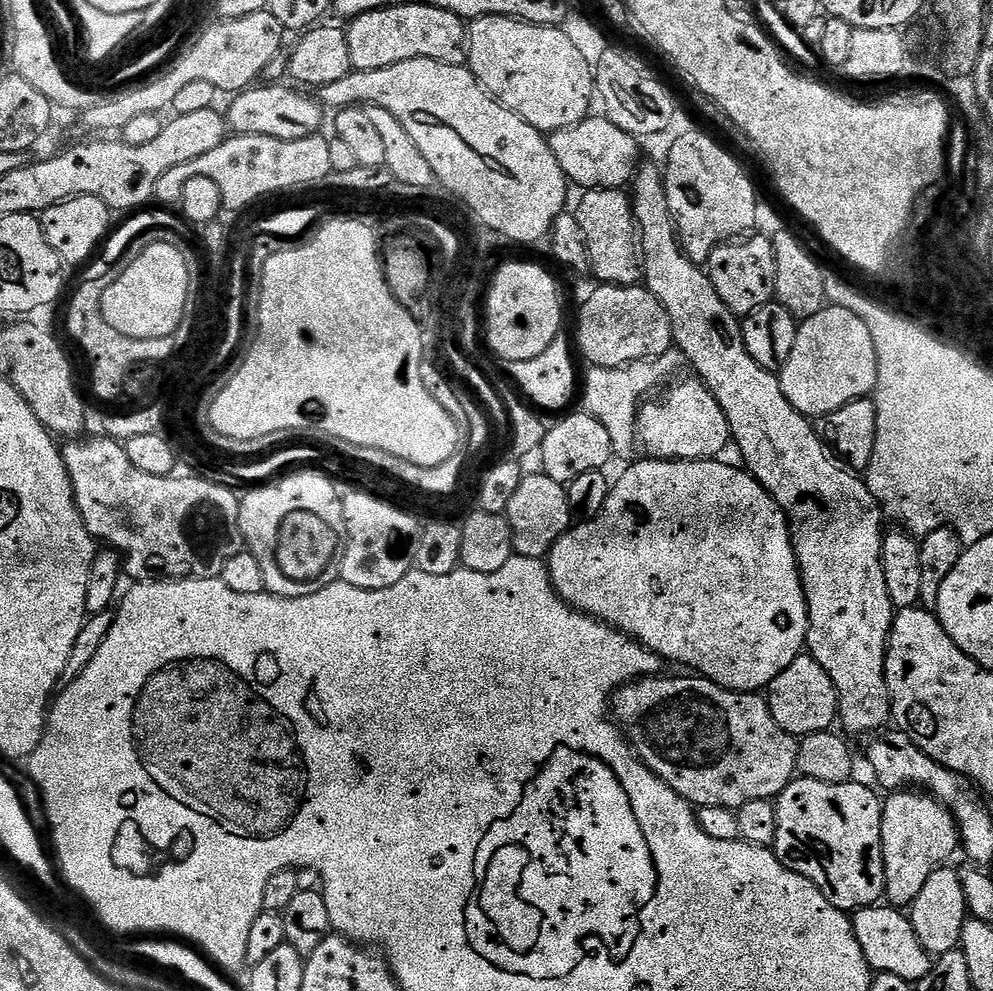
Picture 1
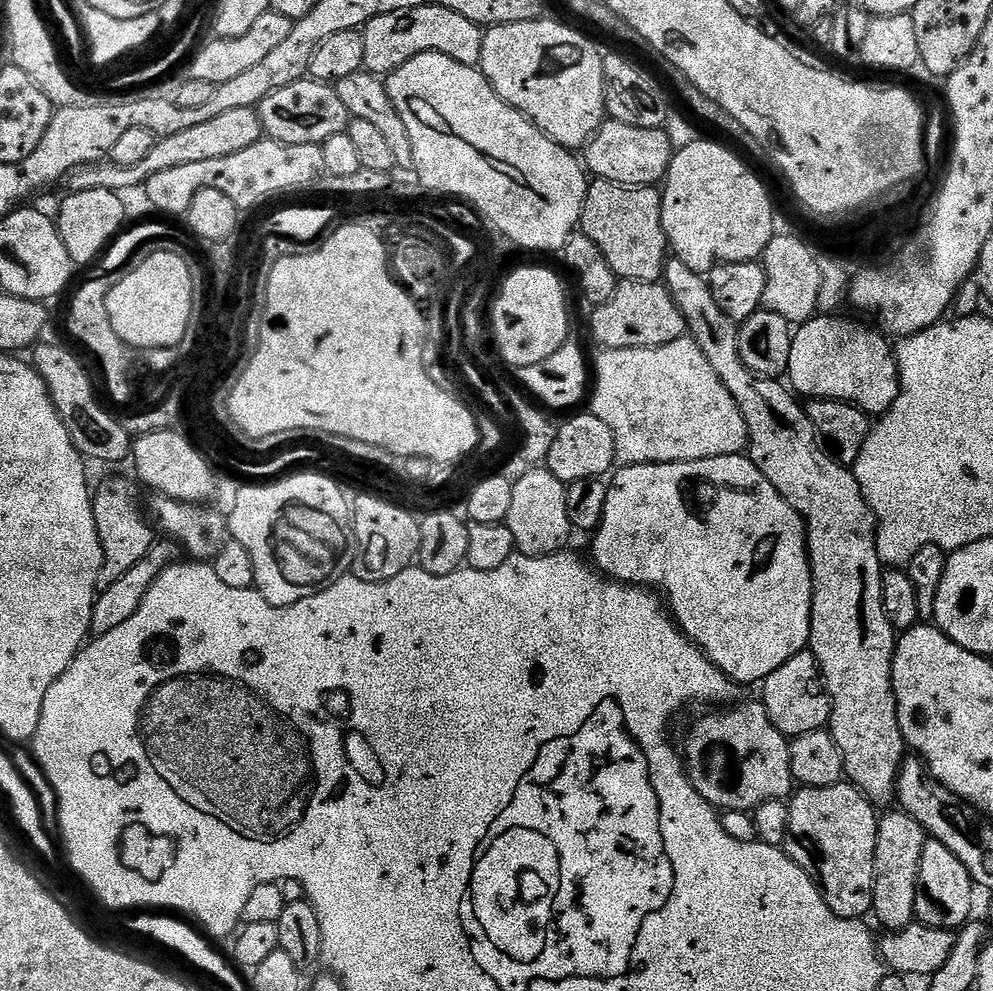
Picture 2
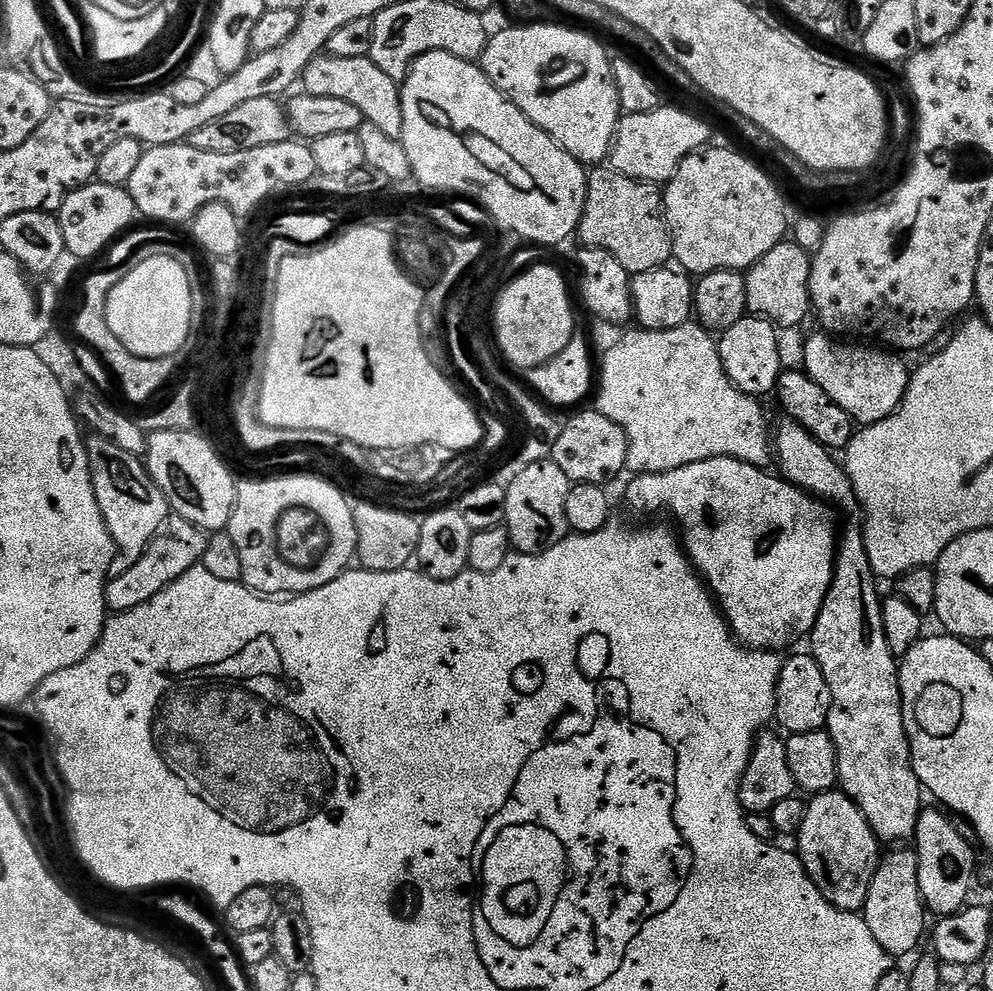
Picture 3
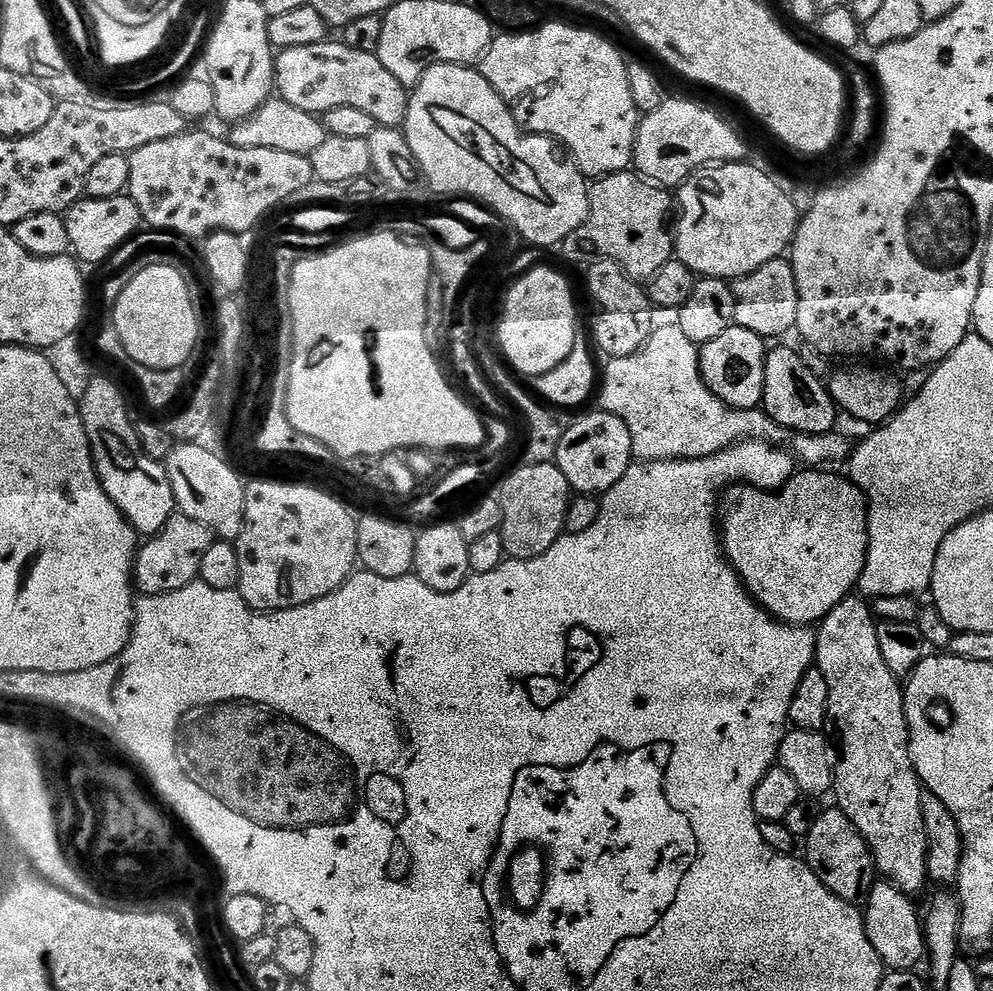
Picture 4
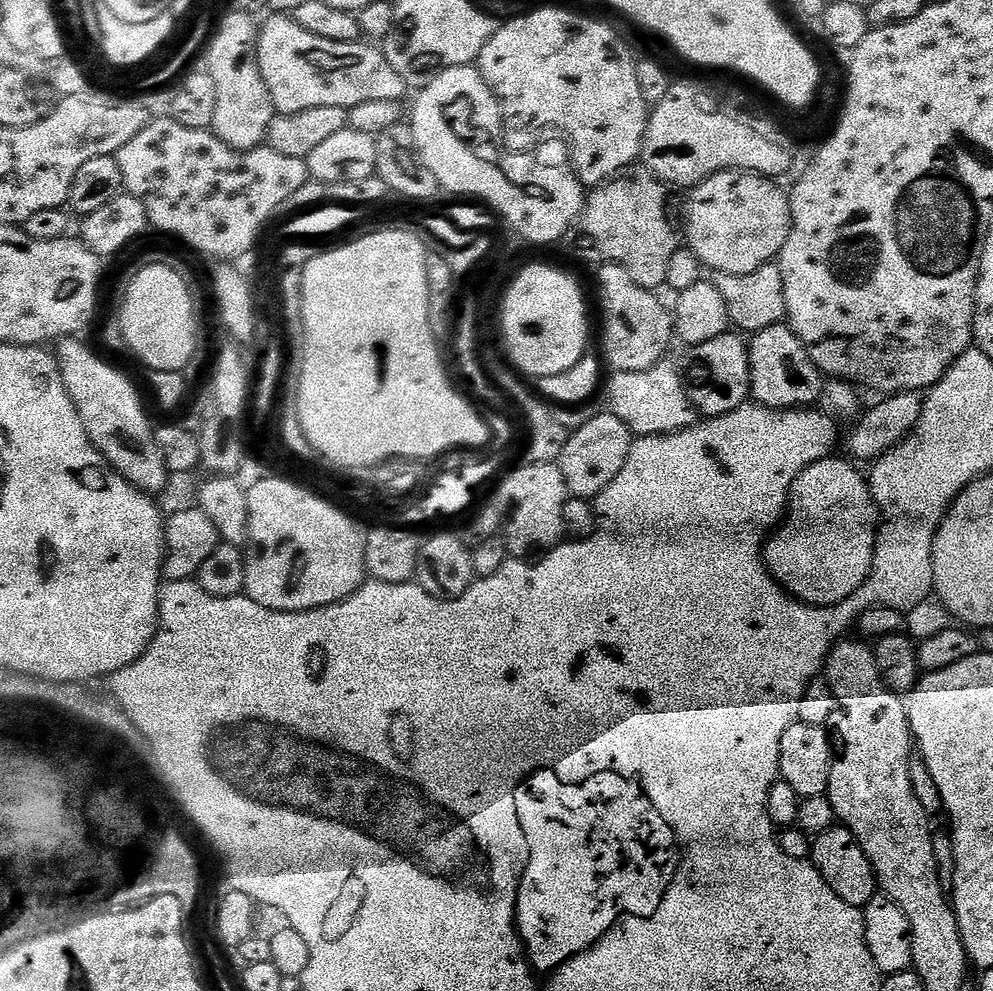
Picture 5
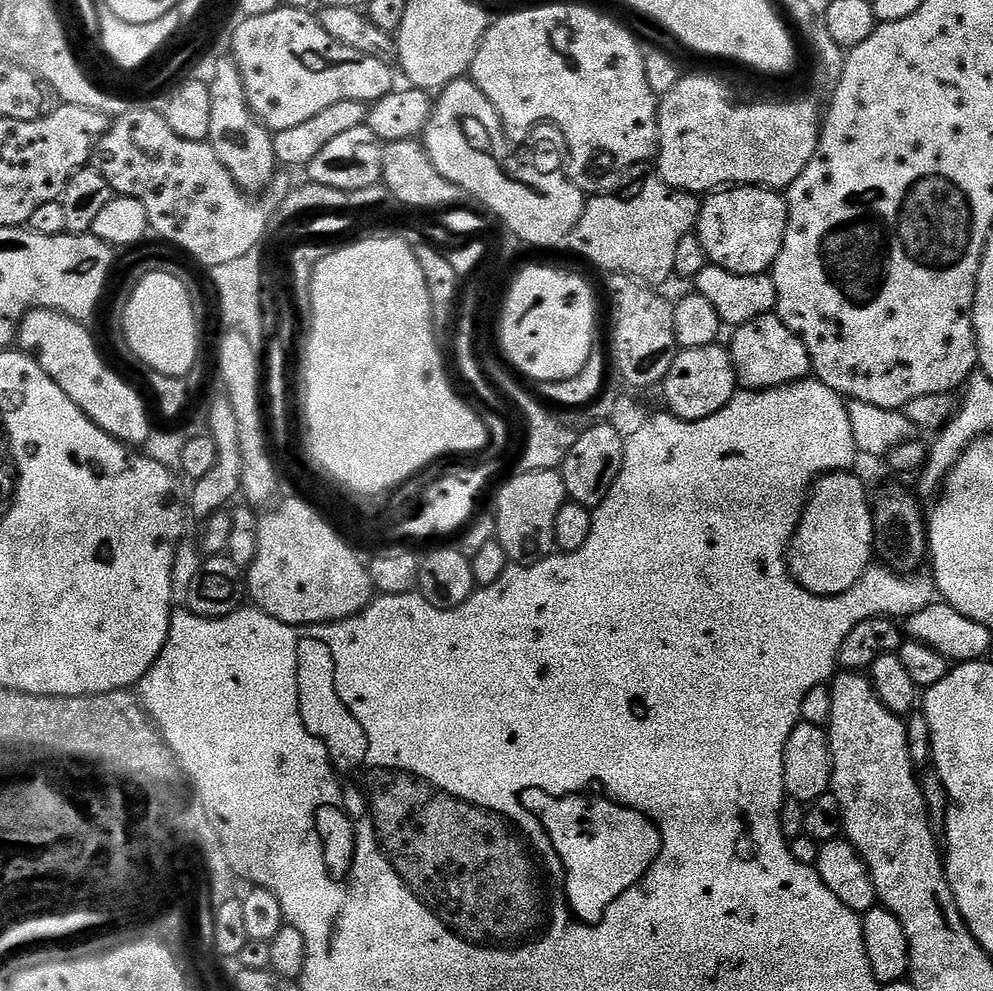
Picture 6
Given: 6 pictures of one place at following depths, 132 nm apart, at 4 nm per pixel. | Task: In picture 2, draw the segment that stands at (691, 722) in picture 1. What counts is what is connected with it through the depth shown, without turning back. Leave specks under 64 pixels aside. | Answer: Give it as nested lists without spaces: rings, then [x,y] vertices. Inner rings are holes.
[[[763,703],[756,704],[736,704],[721,707],[719,710],[708,710],[704,717],[693,726],[688,732],[688,741],[682,747],[682,759],[686,765],[688,781],[694,786],[694,790],[702,797],[706,803],[711,804],[717,810],[729,812],[730,810],[738,810],[739,812],[751,813],[758,806],[762,806],[762,802],[770,802],[771,800],[787,801],[794,792],[794,781],[792,779],[792,771],[790,770],[790,743],[789,737],[784,736],[778,726],[774,726],[774,722],[770,722],[770,714],[764,708]]]

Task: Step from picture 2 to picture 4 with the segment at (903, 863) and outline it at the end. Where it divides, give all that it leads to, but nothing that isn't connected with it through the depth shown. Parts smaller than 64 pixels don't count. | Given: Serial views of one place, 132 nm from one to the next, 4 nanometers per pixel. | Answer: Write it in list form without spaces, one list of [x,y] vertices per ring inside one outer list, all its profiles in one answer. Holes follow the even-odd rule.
[[[877,882],[872,888],[866,903],[863,905],[866,938],[870,938],[870,946],[878,950],[878,958],[885,969],[894,972],[906,972],[915,969],[916,963],[926,956],[924,946],[924,926],[921,913],[916,913],[912,905],[913,897],[891,882]]]

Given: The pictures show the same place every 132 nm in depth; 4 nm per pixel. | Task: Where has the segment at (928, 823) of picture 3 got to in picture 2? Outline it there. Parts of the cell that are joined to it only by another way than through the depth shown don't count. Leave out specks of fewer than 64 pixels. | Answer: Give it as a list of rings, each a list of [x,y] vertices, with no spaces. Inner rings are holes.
[[[931,838],[925,839],[918,866],[915,919],[931,928],[959,930],[973,915],[972,891],[974,885],[966,866],[962,866],[962,862],[958,862],[958,858],[954,858],[954,854],[950,854],[950,850],[942,846],[942,842]]]

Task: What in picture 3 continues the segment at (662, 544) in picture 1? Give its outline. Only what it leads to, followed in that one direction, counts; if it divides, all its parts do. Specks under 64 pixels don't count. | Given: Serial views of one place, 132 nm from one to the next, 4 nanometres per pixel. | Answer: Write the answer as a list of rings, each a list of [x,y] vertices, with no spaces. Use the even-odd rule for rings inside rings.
[[[723,456],[669,472],[637,475],[628,488],[630,507],[640,512],[660,512],[665,508],[684,523],[683,551],[708,585],[733,636],[753,650],[781,650],[803,636],[805,639],[816,624],[836,569],[838,528],[836,532],[828,517],[829,509],[816,497],[770,472],[733,456]]]

